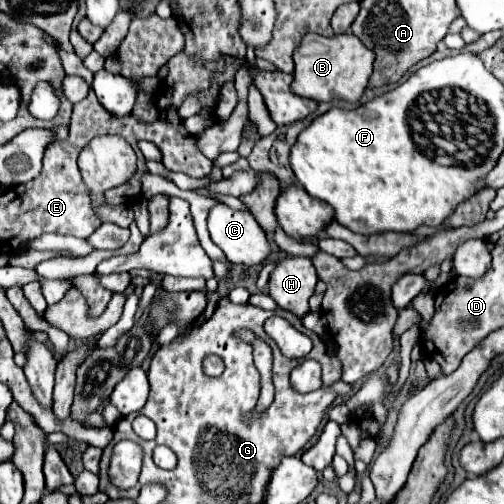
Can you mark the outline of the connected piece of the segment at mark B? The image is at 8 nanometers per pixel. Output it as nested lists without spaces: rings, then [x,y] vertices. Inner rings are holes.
[[[309,32],[295,48],[293,60],[295,60],[295,72],[291,88],[297,96],[311,98],[317,102],[329,102],[333,98],[357,102],[367,88],[375,54],[351,32],[335,34],[331,38]]]

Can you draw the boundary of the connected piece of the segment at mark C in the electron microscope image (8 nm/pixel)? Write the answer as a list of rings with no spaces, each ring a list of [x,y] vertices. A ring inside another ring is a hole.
[[[215,204],[209,210],[207,222],[209,222],[211,240],[225,252],[231,264],[253,266],[253,264],[263,262],[269,256],[269,242],[265,238],[265,232],[259,228],[257,220],[247,210],[233,210],[227,204]]]

